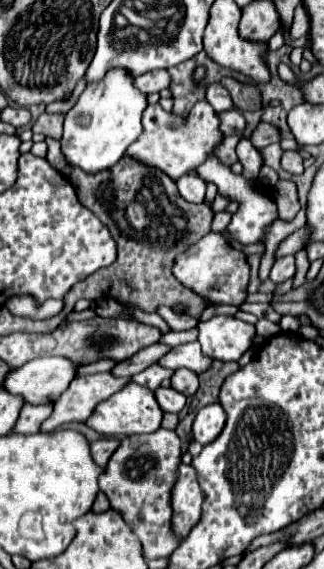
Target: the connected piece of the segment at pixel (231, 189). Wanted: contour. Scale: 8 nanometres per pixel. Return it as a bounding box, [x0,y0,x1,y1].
[197,157,277,245]

